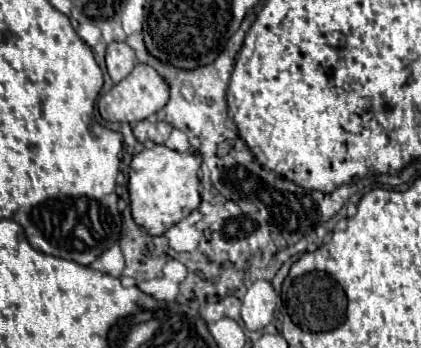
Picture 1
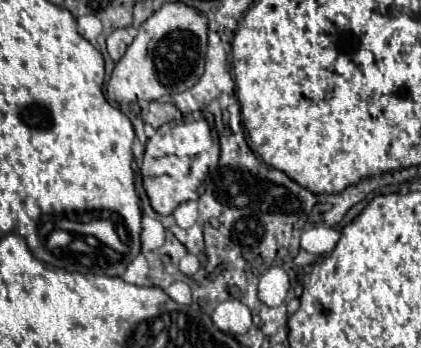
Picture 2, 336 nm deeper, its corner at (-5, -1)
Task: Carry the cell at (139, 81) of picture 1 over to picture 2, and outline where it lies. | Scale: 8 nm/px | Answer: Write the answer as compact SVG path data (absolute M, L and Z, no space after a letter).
M165 2L139 26L135 40L131 42L123 58L115 64L107 84L107 98L117 104L131 104L141 100L159 100L163 94L185 92L199 82L205 68L205 52L207 52L207 16L183 2Z

